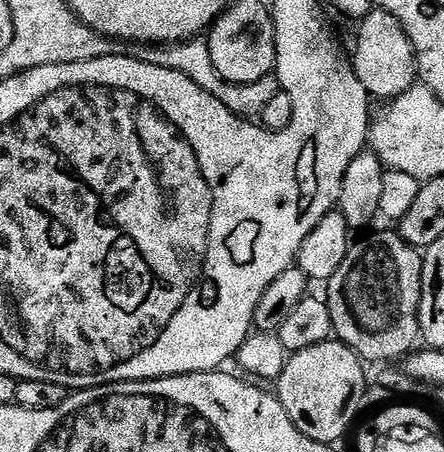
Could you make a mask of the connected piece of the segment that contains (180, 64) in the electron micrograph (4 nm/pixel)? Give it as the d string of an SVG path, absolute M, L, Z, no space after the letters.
M202 38L184 40L181 44L142 46L137 49L136 55L139 60L168 70L176 70L180 74L184 74L184 78L192 78L192 82L196 82L196 86L200 86L205 92L212 94L220 103L228 106L228 110L232 110L243 118L261 117L264 106L268 106L269 100L276 98L276 94L280 91L278 77L274 74L260 78L258 82L252 82L250 85L236 85L225 81L212 66L209 48L205 39Z

